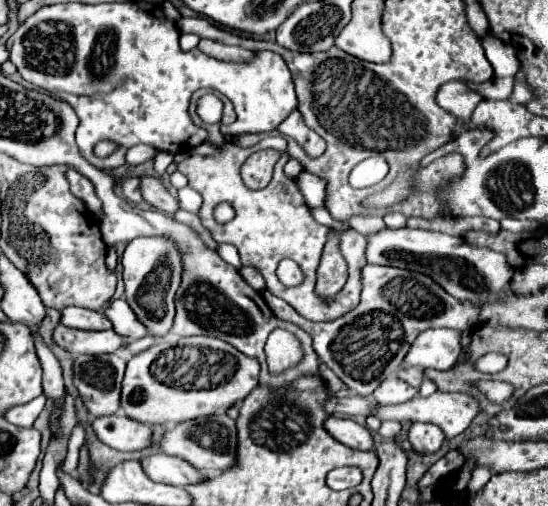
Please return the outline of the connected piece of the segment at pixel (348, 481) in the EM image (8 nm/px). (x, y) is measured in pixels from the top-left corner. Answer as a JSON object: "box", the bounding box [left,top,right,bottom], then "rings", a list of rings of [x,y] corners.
{"box":[326,466,360,490],"rings":[[[348,466],[348,468],[334,468],[328,472],[326,476],[326,484],[332,490],[344,490],[344,488],[352,488],[360,482],[360,470]]]}

